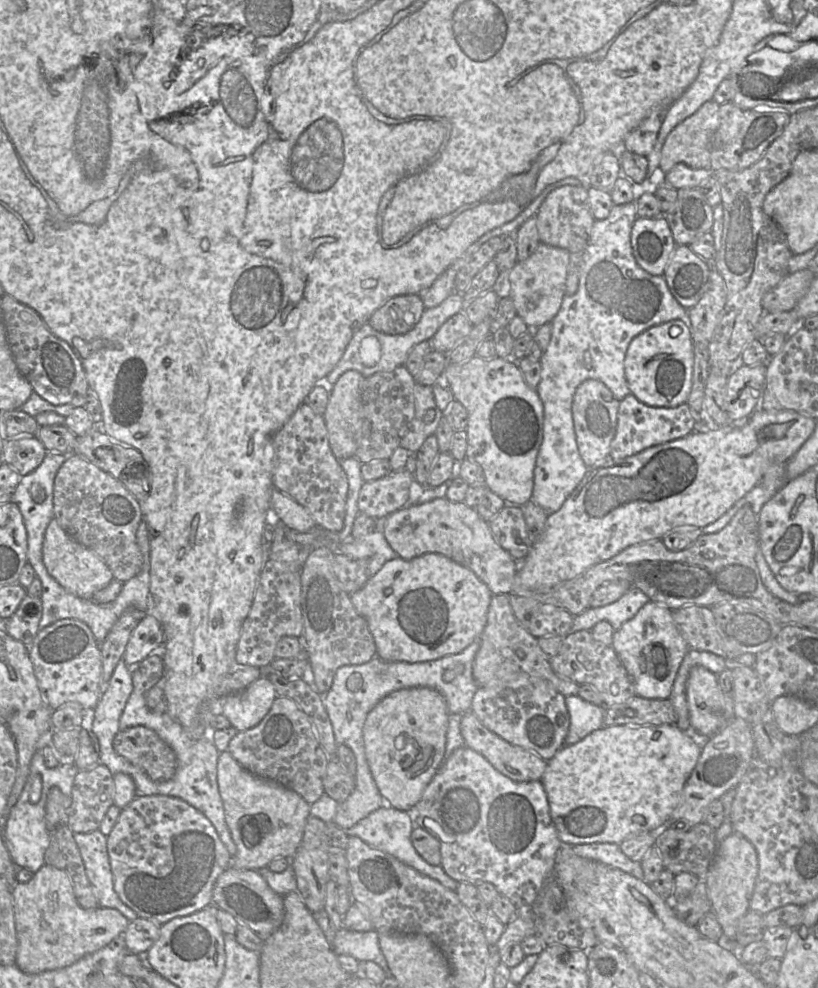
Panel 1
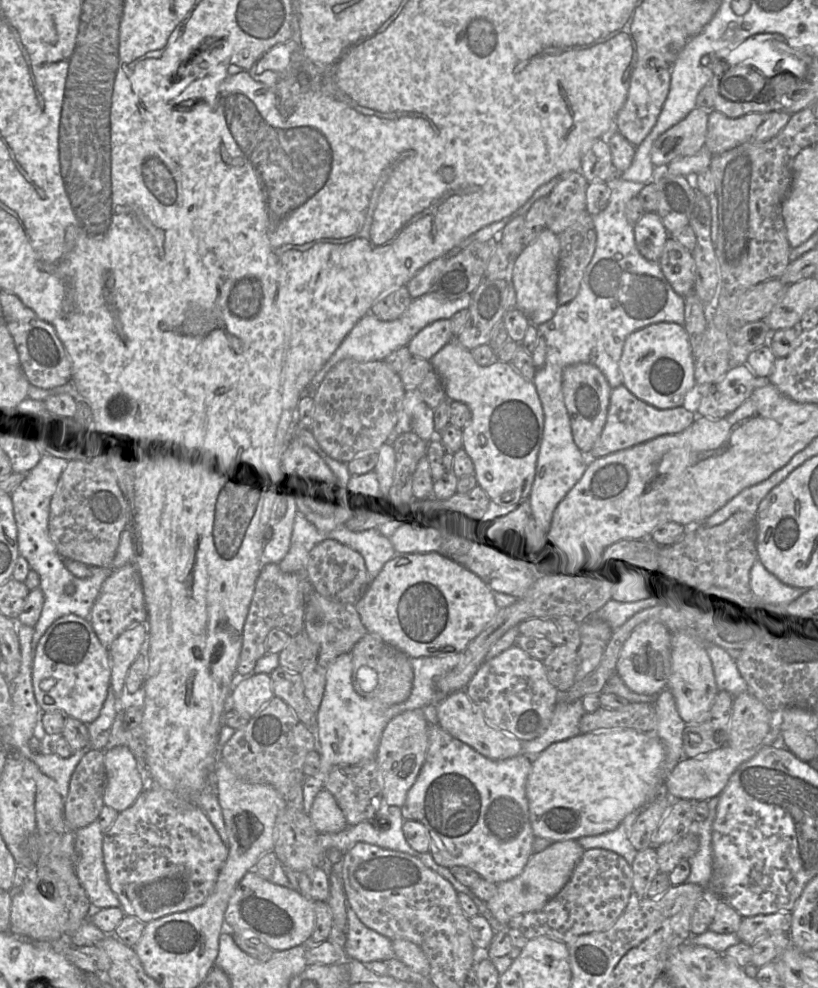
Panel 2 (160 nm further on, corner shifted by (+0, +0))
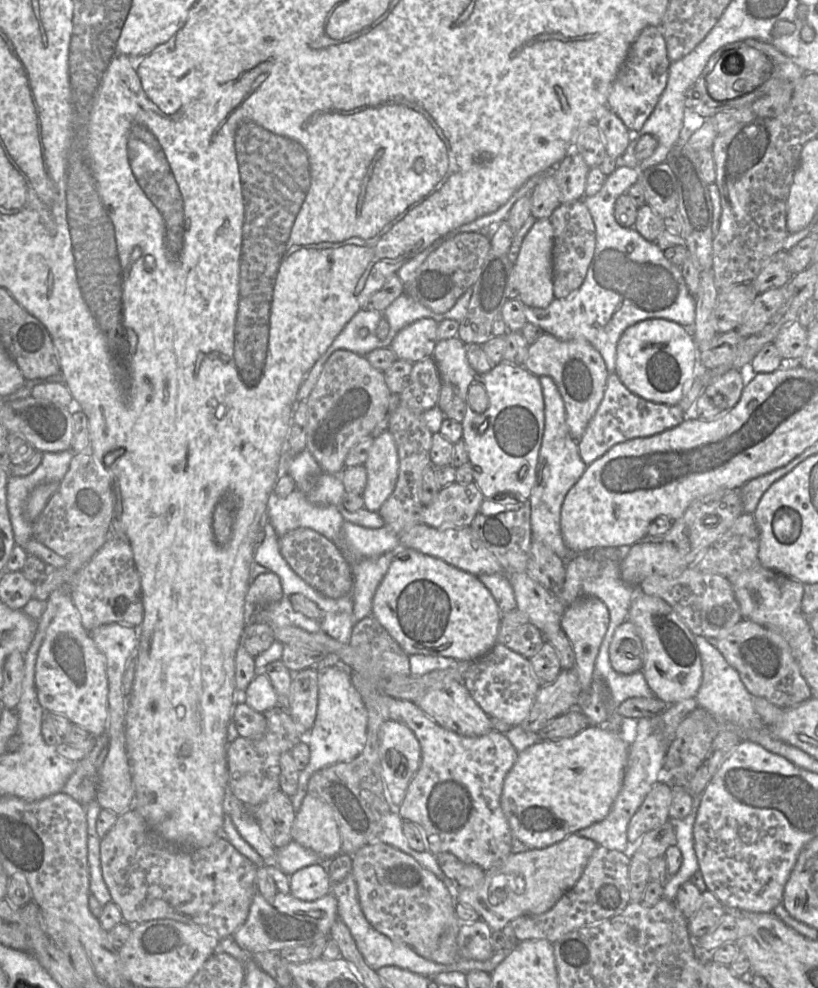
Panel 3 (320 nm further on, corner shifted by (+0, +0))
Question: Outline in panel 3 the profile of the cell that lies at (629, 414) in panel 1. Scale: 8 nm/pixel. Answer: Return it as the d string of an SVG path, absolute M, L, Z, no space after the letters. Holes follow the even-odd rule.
M616 373L609 374L603 399L578 440L579 455L589 465L618 443L662 433L679 425L686 418L687 414L678 404L667 405L645 400L628 390Z

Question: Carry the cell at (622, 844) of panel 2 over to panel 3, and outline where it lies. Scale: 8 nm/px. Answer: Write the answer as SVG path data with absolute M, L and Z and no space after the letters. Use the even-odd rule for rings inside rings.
M661 717L639 719L637 737L629 745L628 761L624 780L608 815L586 828L582 828L576 834L595 841L598 846L621 851L631 857L633 848L627 840L627 829L629 822L639 809L647 794L655 782L662 779L663 766L668 745L665 737L665 723Z

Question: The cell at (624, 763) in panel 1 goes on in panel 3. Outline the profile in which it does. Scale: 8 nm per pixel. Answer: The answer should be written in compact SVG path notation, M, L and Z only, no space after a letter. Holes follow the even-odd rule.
M589 725L575 736L540 740L520 751L505 777L501 795L501 807L513 836L523 841L529 849L545 848L603 820L621 790L628 754L629 745L622 740L620 733L605 725Z

